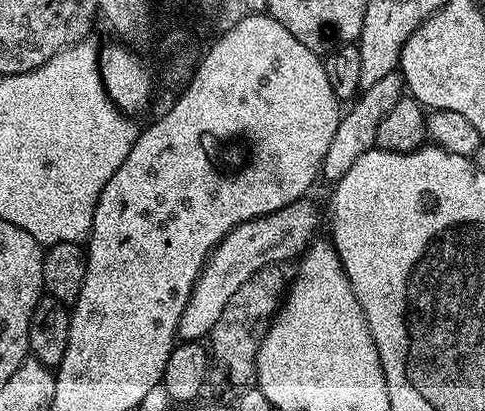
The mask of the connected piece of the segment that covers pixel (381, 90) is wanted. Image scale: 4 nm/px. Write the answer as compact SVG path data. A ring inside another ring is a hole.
M396 72L382 76L378 84L363 87L362 92L357 94L349 105L353 106L349 110L347 107L340 115L338 129L334 132L334 140L330 140L330 148L326 148L326 160L322 171L323 181L326 180L329 184L339 182L342 176L346 176L346 172L350 172L350 168L354 168L354 160L358 160L358 156L362 156L376 146L378 124L382 122L382 116L386 116L386 112L390 112L390 108L400 98L405 97L405 94L403 77Z

